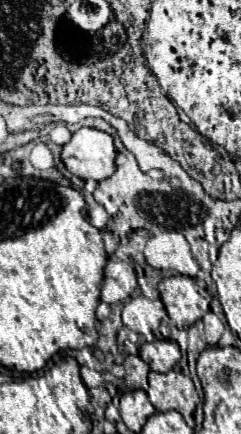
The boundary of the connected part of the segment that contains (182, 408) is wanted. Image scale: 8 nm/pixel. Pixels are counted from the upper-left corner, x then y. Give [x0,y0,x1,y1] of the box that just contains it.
[148,370,200,418]

